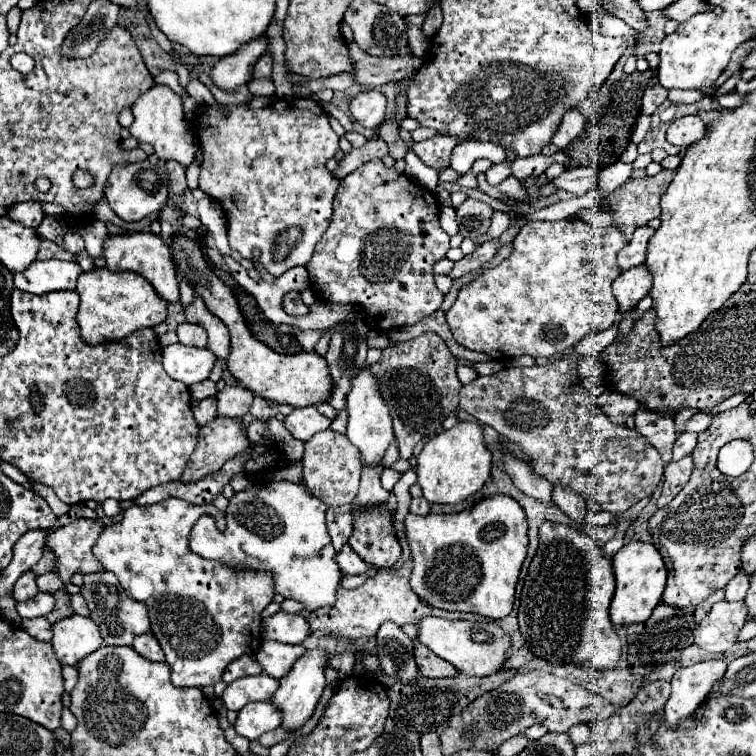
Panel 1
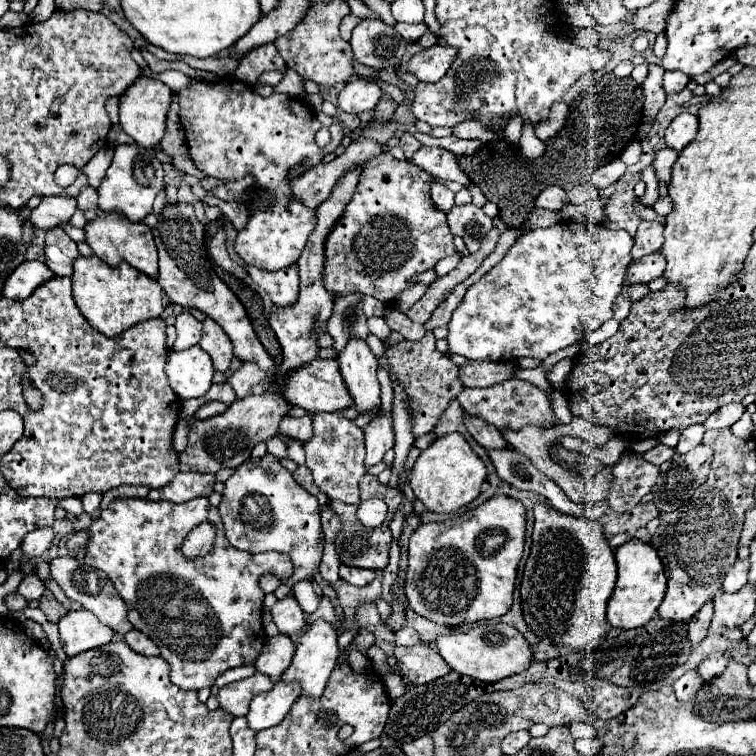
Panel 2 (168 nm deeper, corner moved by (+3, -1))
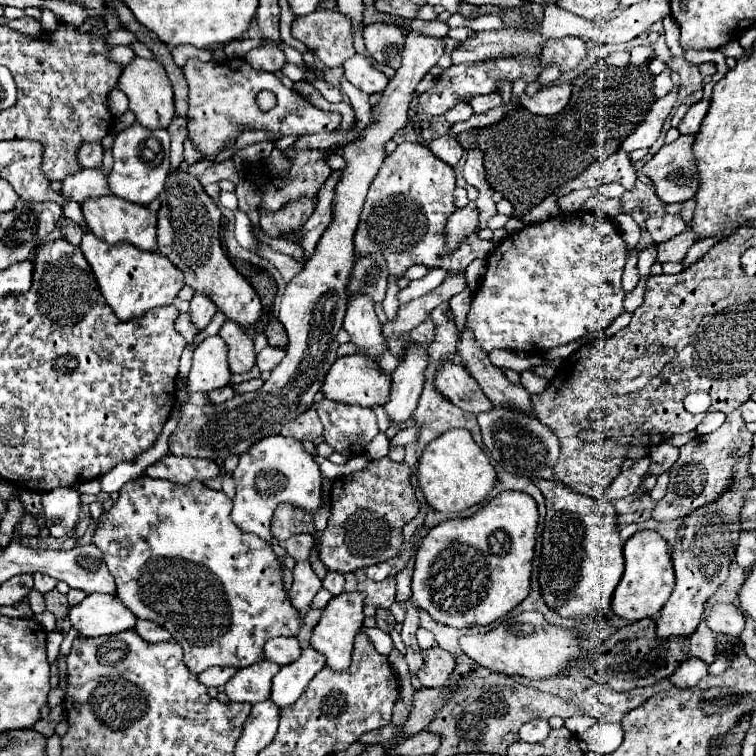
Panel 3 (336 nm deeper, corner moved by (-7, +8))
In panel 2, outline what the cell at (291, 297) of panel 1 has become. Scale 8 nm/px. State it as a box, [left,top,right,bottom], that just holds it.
[245,264,299,306]

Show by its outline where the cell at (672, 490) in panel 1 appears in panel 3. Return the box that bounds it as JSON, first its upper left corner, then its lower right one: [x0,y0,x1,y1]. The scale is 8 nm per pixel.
[653,411,753,521]

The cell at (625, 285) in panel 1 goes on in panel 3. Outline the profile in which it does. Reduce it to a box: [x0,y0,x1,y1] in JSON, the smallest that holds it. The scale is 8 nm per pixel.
[657,231,697,263]

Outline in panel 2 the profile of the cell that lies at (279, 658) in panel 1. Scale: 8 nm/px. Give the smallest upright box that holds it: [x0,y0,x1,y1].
[255,634,295,682]

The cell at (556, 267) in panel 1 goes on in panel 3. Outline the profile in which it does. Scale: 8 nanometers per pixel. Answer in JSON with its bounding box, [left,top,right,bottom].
[467,211,631,353]

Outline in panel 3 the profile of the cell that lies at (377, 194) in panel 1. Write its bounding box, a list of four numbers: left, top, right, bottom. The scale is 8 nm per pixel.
[355,143,495,279]

